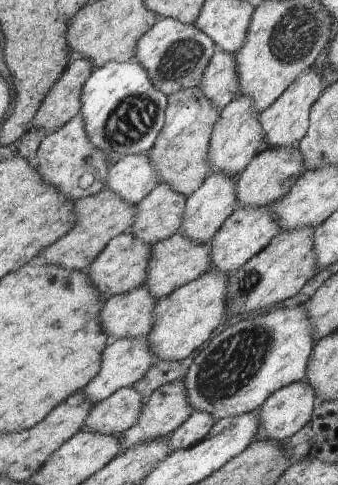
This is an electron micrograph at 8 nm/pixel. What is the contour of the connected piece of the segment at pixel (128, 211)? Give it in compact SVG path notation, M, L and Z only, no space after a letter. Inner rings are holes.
M107 188L100 190L97 194L75 201L74 211L78 216L76 226L71 233L67 233L59 241L55 241L43 250L38 256L39 261L59 265L66 269L87 270L99 254L107 248L108 242L112 238L128 232L133 226L138 214L136 206L139 204L126 202L119 193Z

